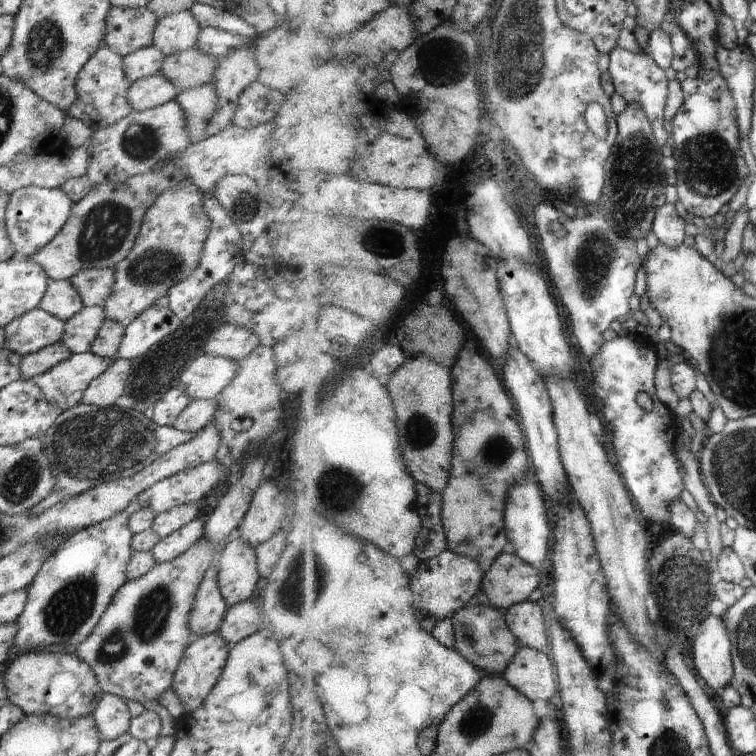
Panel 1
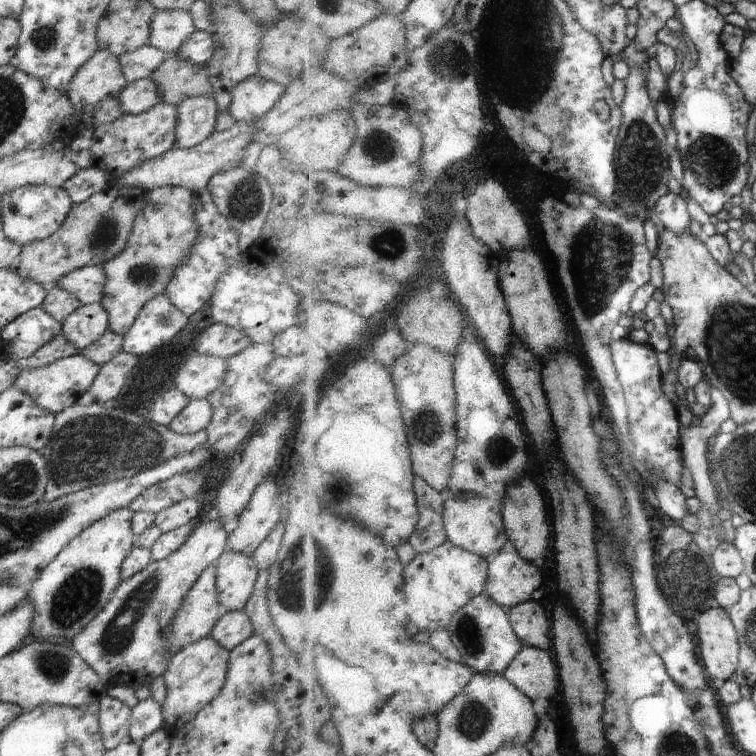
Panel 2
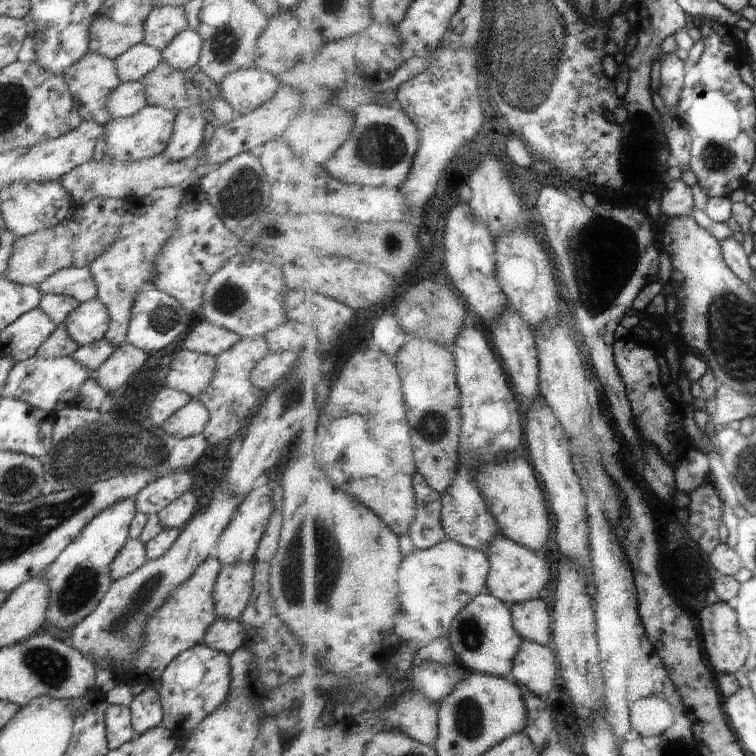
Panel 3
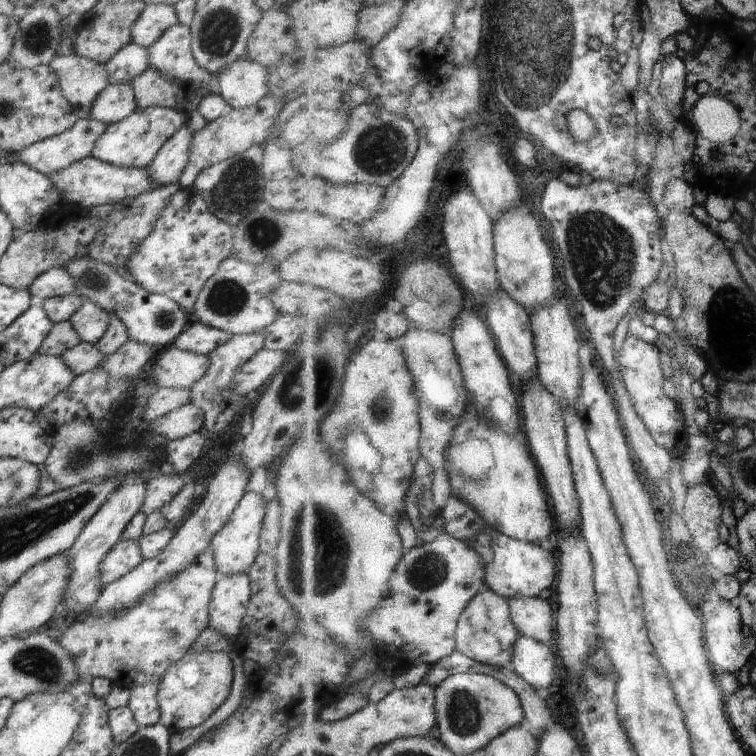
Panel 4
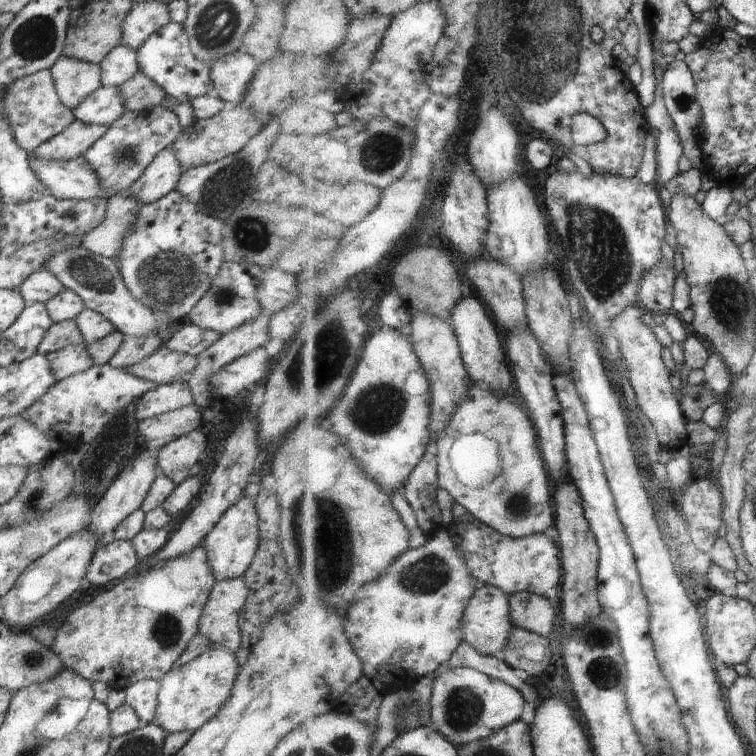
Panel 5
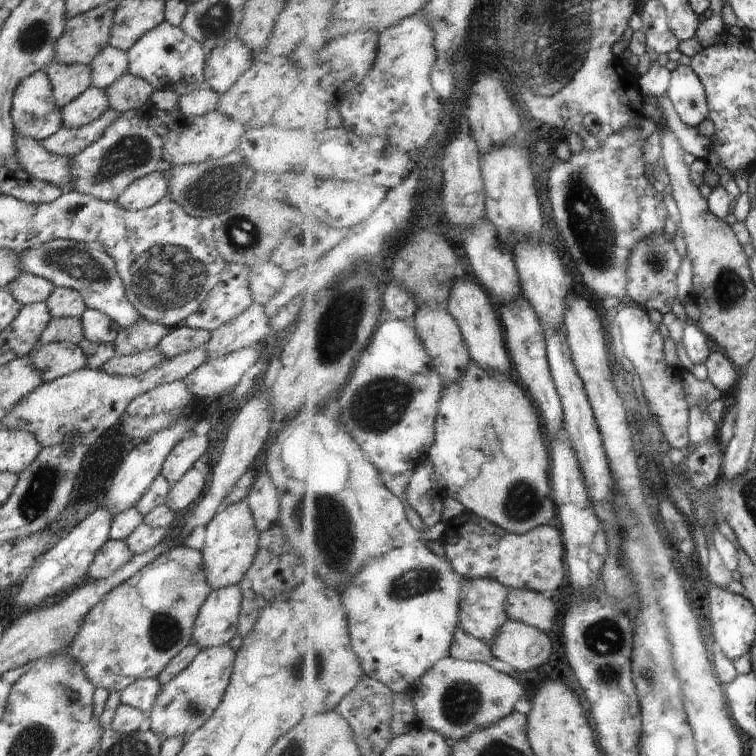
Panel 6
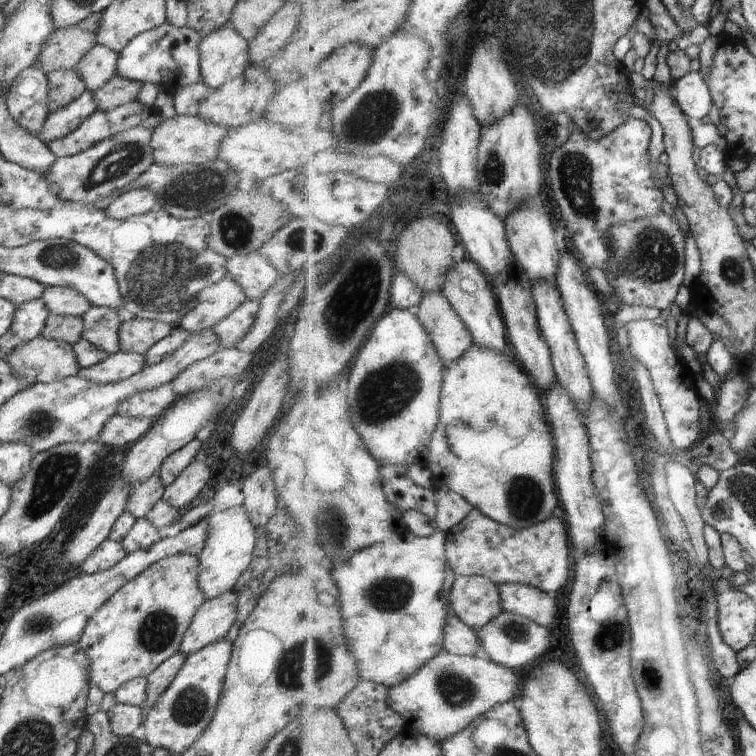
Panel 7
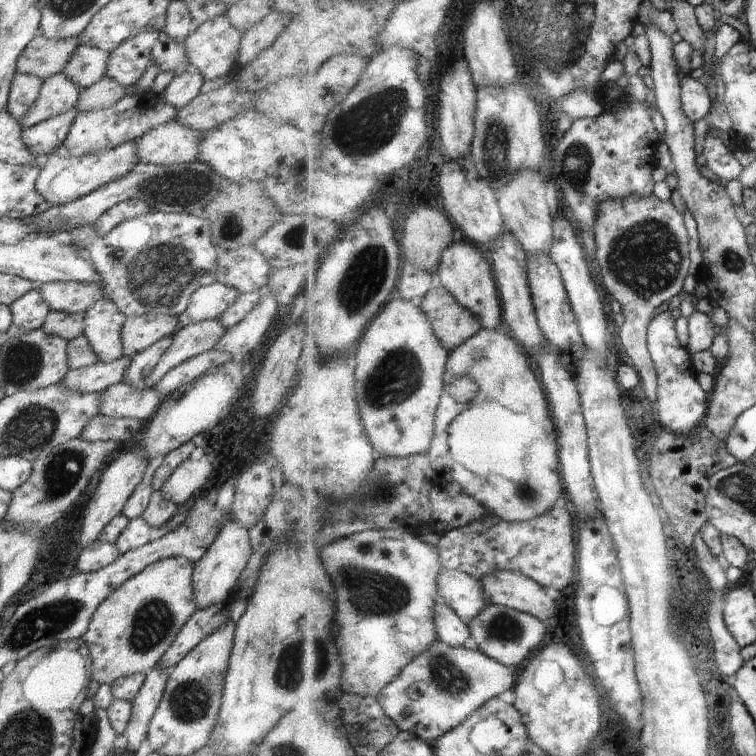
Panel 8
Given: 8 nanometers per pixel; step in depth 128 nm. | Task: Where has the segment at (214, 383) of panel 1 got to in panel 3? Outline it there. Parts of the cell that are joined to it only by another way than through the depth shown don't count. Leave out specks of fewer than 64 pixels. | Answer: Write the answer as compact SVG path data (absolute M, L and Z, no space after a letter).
M184 348L172 356L166 376L166 387L170 387L191 397L196 397L216 374L216 357L189 351Z

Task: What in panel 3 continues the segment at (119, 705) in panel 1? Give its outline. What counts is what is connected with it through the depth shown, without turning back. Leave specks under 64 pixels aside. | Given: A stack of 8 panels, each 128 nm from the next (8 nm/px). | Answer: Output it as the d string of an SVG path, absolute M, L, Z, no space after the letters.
M108 705L105 716L106 736L109 750L120 750L136 734L131 723L130 707Z

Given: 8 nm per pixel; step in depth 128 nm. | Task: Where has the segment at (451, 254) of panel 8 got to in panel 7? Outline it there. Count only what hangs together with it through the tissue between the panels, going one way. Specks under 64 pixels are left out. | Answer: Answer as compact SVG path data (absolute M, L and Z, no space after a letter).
M467 255L463 262L452 266L442 292L452 302L462 320L465 320L470 332L474 334L475 344L482 344L482 348L494 348L498 352L506 352L508 350L506 334L509 334L507 324L504 324L503 314L500 314L498 300L494 296L495 290L490 288L486 275L482 266Z

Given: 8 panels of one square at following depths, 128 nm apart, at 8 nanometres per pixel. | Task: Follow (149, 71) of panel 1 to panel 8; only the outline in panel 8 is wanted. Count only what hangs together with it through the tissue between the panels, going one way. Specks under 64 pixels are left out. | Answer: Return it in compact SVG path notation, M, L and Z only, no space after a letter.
M79 45L66 62L62 74L70 78L78 88L88 88L107 75L108 58L110 58L109 52Z

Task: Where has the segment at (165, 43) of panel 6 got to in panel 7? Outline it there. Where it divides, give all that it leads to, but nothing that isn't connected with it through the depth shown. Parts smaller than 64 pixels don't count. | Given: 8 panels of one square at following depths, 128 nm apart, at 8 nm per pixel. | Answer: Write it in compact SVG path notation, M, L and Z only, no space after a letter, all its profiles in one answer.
M168 22L138 34L119 52L116 74L130 82L152 82L173 94L178 88L202 81L200 52L201 36L190 27L176 28Z

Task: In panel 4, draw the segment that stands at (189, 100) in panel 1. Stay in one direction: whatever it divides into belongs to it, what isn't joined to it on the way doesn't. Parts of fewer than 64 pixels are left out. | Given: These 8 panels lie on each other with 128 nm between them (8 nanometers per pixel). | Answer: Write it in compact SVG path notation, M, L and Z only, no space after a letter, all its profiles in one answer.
M186 125L174 133L162 145L154 160L145 168L156 187L174 184L180 178L186 164L188 164L188 150L193 131Z

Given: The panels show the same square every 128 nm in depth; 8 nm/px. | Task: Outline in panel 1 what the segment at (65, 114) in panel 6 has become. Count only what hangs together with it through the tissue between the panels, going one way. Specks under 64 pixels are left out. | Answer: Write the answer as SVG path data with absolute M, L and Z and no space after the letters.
M156 73L132 83L127 93L127 100L133 110L144 111L175 101L178 94L179 91L174 84Z

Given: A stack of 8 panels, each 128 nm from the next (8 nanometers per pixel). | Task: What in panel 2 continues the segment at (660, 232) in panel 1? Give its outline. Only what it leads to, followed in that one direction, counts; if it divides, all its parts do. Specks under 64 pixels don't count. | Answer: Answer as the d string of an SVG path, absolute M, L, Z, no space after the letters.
M670 192L664 196L656 209L656 220L660 221L665 230L673 231L676 235L686 235L690 232L692 218L688 212L688 204L685 198Z

